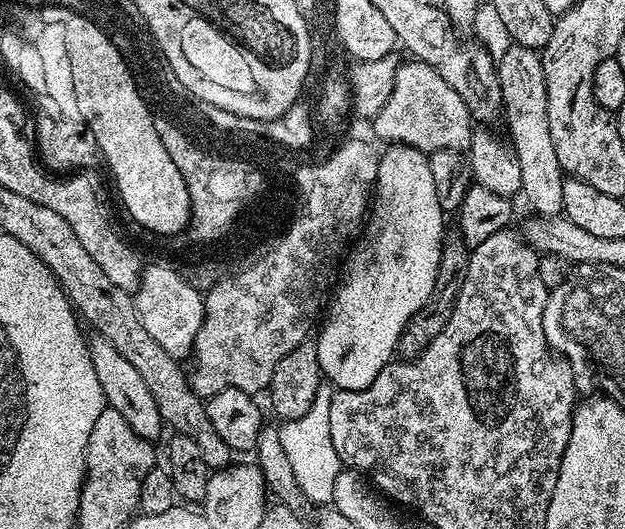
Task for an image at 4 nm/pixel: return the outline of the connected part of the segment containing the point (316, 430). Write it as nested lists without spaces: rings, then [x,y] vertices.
[[[321,386],[314,398],[314,406],[306,410],[297,420],[286,420],[279,425],[282,446],[286,457],[293,467],[298,486],[309,505],[328,506],[334,498],[334,482],[338,482],[338,474],[342,471],[340,455],[334,450],[334,442],[330,442],[330,402],[333,389]]]

